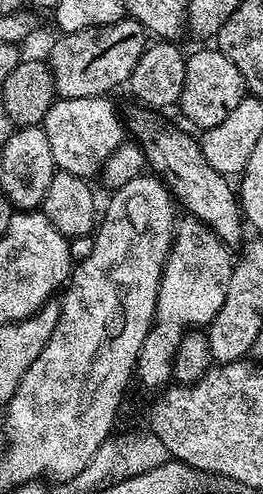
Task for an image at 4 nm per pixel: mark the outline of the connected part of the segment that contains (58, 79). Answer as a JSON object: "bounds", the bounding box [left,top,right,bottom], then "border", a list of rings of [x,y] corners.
{"bounds":[46,16,150,98],"border":[[[127,16],[114,24],[102,24],[69,34],[61,33],[59,37],[60,39],[53,44],[52,51],[46,55],[46,61],[52,69],[56,93],[62,98],[103,98],[111,95],[111,90],[123,87],[127,83],[129,76],[134,72],[134,64],[138,64],[144,47],[150,42],[150,35],[142,28],[142,24]]]}

